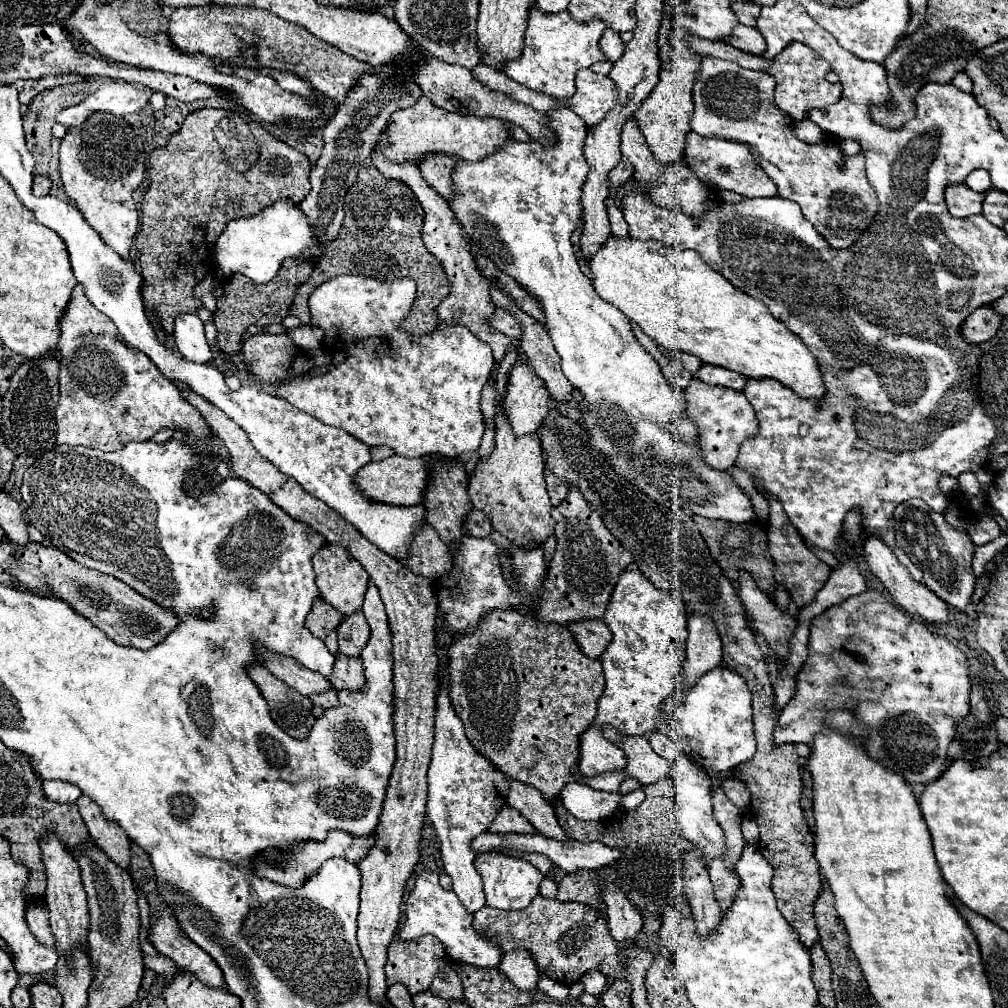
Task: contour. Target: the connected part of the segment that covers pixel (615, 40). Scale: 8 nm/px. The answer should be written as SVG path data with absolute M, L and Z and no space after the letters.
M606 30L606 32L602 34L602 38L600 38L600 50L604 52L606 60L616 62L616 60L622 56L622 52L624 52L624 42L620 40L620 36L618 36L616 32Z

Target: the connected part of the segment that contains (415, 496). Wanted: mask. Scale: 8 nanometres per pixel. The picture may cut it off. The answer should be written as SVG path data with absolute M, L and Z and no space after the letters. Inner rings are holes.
M390 456L382 462L372 462L366 464L358 474L356 474L356 484L362 488L362 492L368 498L374 498L378 502L386 502L386 504L420 504L420 500L424 500L424 484L428 484L428 460L432 460L432 456L424 456L424 458L400 458L400 456Z

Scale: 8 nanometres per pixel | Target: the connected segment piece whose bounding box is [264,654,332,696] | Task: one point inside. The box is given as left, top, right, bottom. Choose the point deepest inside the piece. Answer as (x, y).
(307, 682)

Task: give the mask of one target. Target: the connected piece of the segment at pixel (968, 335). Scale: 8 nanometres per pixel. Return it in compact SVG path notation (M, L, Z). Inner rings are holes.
M990 306L978 308L960 326L960 336L970 344L982 344L996 336L1000 320L1002 318Z

